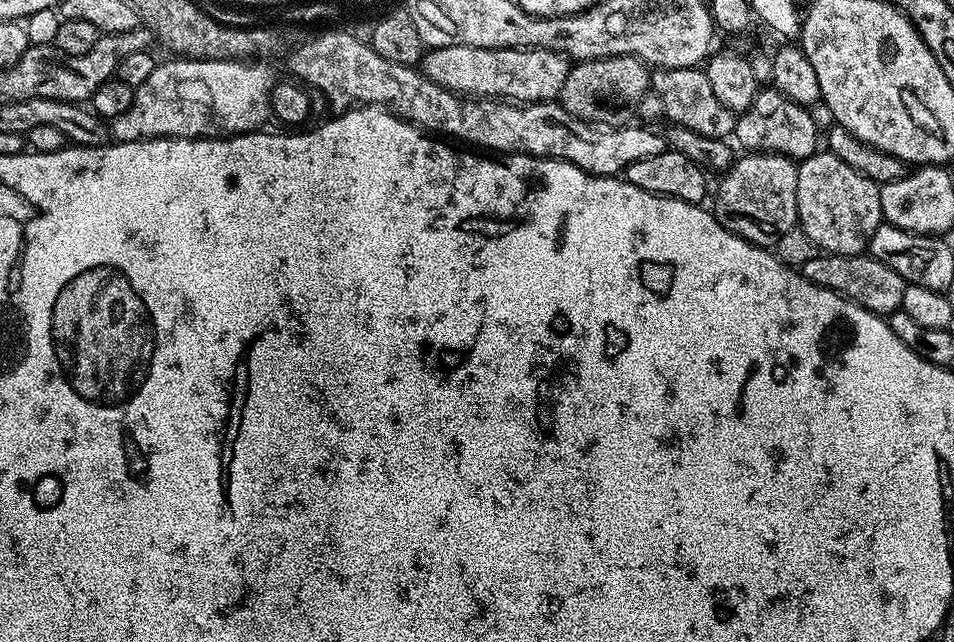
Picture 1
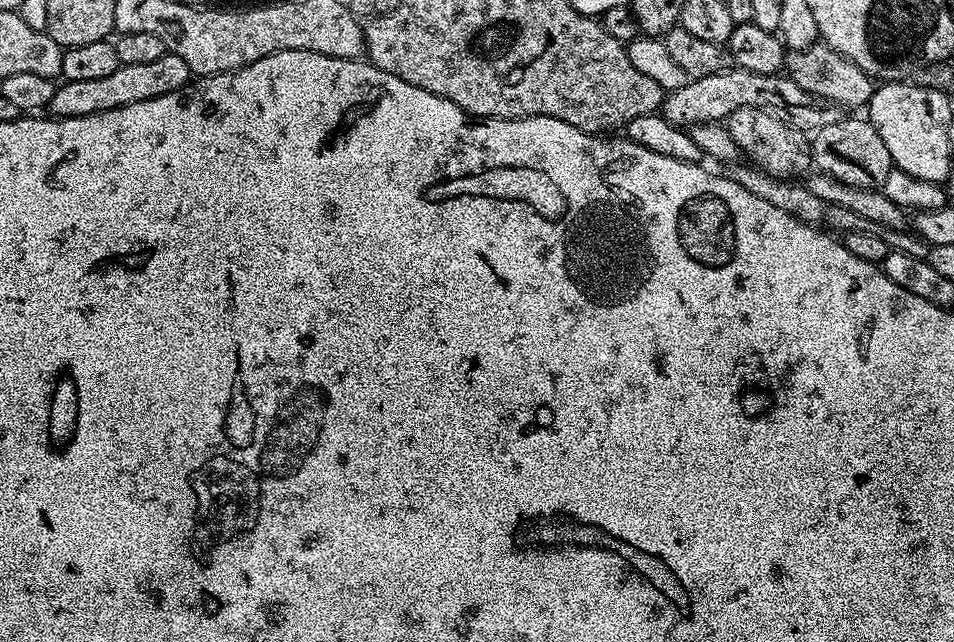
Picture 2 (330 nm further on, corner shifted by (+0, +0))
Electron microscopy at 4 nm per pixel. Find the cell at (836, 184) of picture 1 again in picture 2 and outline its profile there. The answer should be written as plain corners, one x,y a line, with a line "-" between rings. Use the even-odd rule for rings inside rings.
842,118
830,126
819,128
811,137
810,143
815,171
838,178
838,182
846,186
883,189
886,174
890,174
894,167
890,150
886,150
886,144
882,142
882,138
878,138
874,126
864,118

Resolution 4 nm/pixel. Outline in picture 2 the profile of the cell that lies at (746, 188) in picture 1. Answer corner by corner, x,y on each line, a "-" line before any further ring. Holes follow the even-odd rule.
739,108
730,114
726,121
726,127
730,138
734,138
737,149
749,156
747,159
753,165
760,168
766,175
774,176
779,180
791,181
799,172
807,173
812,164
812,146
809,137
803,132
799,132
794,126
782,122
775,112
767,108

